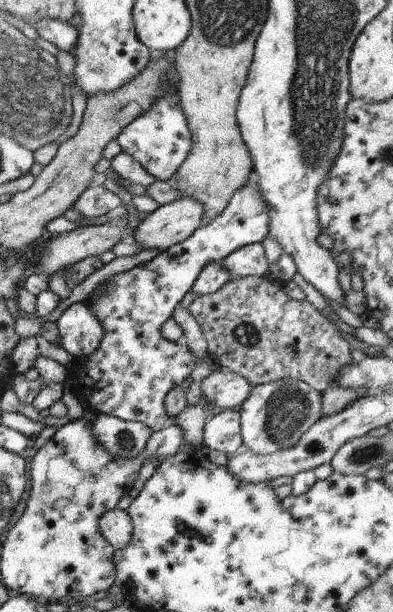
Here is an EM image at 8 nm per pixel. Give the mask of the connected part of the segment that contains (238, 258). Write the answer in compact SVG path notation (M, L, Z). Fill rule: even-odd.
M260 242L245 245L233 251L222 261L225 270L232 275L244 278L246 276L266 276L269 273L268 262L264 255L264 248Z

